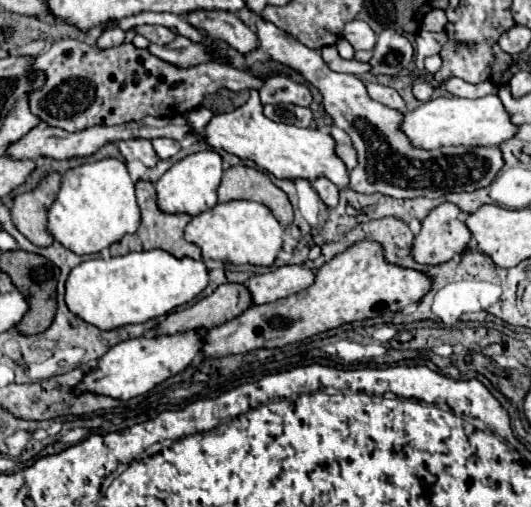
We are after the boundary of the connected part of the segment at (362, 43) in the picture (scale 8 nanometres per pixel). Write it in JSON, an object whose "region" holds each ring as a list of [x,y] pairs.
{"region":[[[362,20],[348,22],[344,28],[344,38],[352,44],[354,50],[372,50],[376,44],[376,34]]]}

